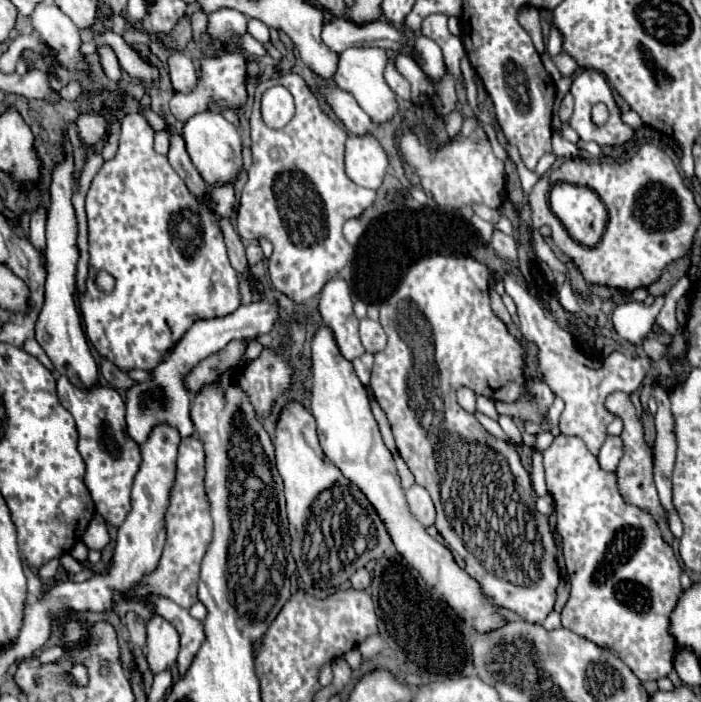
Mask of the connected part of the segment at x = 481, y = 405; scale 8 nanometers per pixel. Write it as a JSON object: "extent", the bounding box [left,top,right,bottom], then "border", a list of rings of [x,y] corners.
{"extent":[476,396,499,420],"border":[[[483,396],[476,398],[476,410],[479,410],[481,414],[485,414],[485,416],[489,416],[489,418],[493,418],[493,420],[499,418],[499,414],[495,410],[495,402],[489,400],[489,398],[483,398]]]}

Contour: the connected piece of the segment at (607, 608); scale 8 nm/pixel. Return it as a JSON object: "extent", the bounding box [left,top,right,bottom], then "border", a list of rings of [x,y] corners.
{"extent":[513,418,681,682],"border":[[[513,418],[513,421],[521,430],[523,444],[527,444],[531,450],[535,452],[541,452],[543,456],[543,466],[545,466],[545,480],[547,480],[547,490],[549,494],[553,496],[555,500],[555,514],[557,514],[557,532],[563,536],[563,558],[565,558],[565,564],[567,564],[567,576],[571,580],[571,596],[569,596],[569,602],[565,604],[563,612],[561,612],[561,620],[563,620],[563,628],[595,642],[597,646],[601,648],[609,648],[615,656],[619,656],[631,670],[633,674],[641,680],[641,682],[647,682],[647,680],[659,680],[663,676],[669,676],[669,672],[673,670],[673,658],[677,654],[677,642],[673,640],[671,632],[669,632],[669,624],[671,624],[671,612],[673,608],[677,606],[677,600],[681,596],[681,564],[677,562],[677,556],[673,554],[671,546],[665,544],[665,540],[661,538],[661,530],[657,526],[657,522],[643,510],[627,504],[623,500],[623,496],[619,494],[619,488],[617,488],[617,478],[615,478],[615,472],[605,472],[601,470],[597,458],[585,448],[585,442],[577,436],[565,436],[565,434],[559,434],[553,444],[547,448],[547,450],[537,450],[537,442],[535,442],[535,436],[527,434],[525,432],[524,425],[518,418]]]}

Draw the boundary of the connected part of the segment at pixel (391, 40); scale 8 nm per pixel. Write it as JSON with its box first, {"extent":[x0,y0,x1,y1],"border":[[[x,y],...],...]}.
{"extent":[321,18,407,52],"border":[[[337,18],[331,20],[323,32],[321,32],[323,42],[333,50],[333,52],[343,52],[345,48],[353,48],[353,46],[375,46],[375,48],[383,48],[383,50],[393,50],[393,52],[401,52],[407,46],[407,34],[399,28],[395,28],[389,22],[371,22],[365,26],[357,26],[345,18]]]}

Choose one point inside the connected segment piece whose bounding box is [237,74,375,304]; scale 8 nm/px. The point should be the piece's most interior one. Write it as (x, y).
(298, 196)

